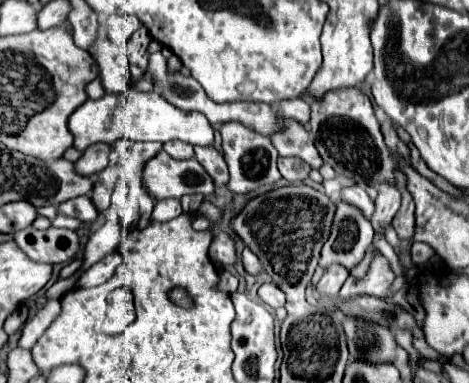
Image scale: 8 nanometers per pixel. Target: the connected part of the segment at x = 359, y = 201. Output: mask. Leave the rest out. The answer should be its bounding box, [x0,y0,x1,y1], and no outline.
[341,185,375,218]

